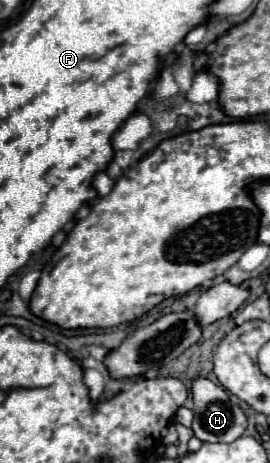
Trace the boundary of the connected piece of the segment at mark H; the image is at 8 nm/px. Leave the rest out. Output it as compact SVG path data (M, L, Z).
M196 379L192 383L192 395L194 395L194 411L196 411L196 417L194 417L194 423L192 423L192 431L194 435L200 439L200 441L208 441L208 443L232 443L236 441L244 429L246 429L246 415L242 413L242 409L232 403L228 399L228 393L212 383L210 379Z

